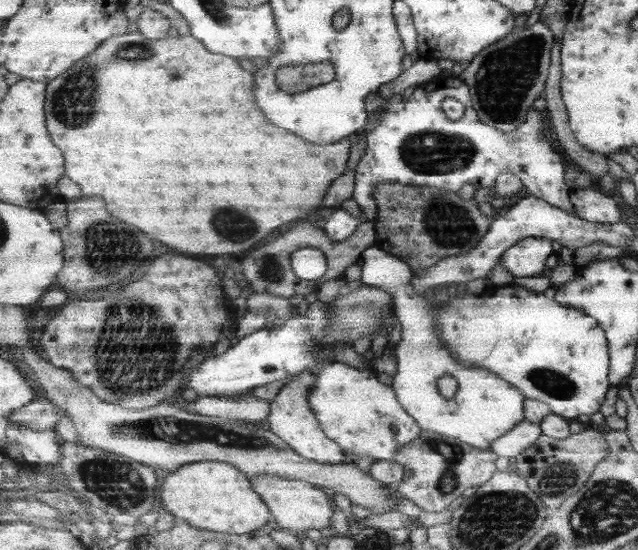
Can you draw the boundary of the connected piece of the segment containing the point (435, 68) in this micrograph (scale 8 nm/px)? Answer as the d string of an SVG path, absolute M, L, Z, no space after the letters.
M420 58L410 70L404 70L404 74L398 80L384 84L380 88L379 94L386 100L394 98L394 94L402 94L408 88L416 86L416 84L422 86L437 78L441 78L442 72L444 72L444 69L442 69L442 66L440 66L437 60Z

